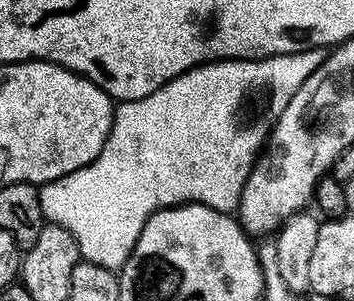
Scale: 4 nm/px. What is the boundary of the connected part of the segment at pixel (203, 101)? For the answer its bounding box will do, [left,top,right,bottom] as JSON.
[38,47,328,271]

